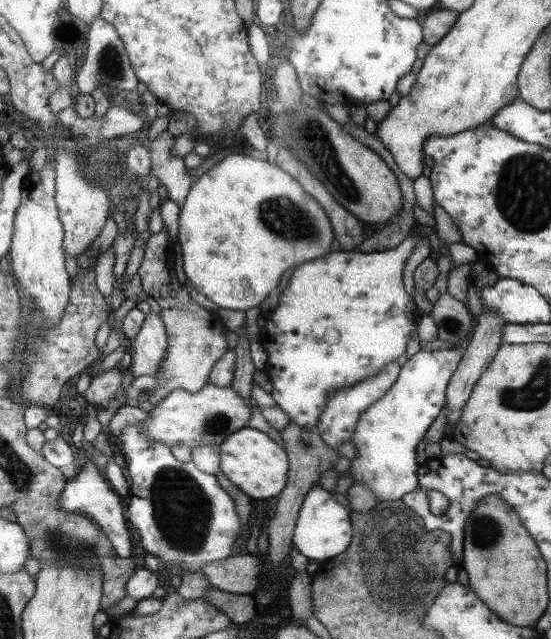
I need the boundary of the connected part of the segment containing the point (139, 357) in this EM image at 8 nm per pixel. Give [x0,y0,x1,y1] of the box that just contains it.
[126,313,168,378]

